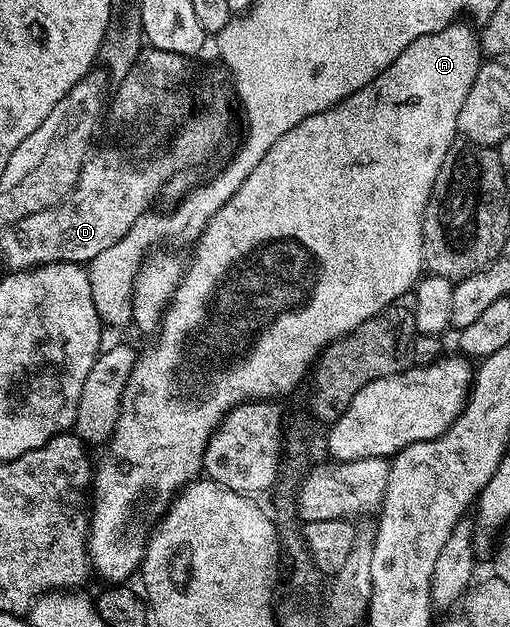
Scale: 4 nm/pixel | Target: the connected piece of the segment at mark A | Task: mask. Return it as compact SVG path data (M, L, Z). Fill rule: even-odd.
M453 22L447 24L442 30L438 30L434 34L426 34L420 36L414 42L410 42L410 46L406 46L406 50L402 50L402 54L398 54L398 58L394 58L394 62L390 62L390 66L386 66L386 70L382 70L378 74L378 78L374 78L366 86L362 86L362 90L358 90L354 94L347 96L342 102L338 102L333 108L322 110L318 114L308 116L302 122L298 122L298 126L294 126L294 130L286 130L286 134L282 134L282 138L278 138L278 142L274 142L274 146L270 146L270 150L266 150L266 154L262 158L262 162L258 162L258 166L254 166L254 170L250 170L250 178L246 178L246 182L242 182L242 186L238 186L238 194L234 194L234 198L230 198L230 202L226 202L226 206L222 206L222 210L218 210L218 214L214 214L214 218L210 218L210 222L206 226L206 230L200 235L200 239L195 241L194 248L196 253L193 254L192 260L185 267L184 277L180 280L180 285L176 287L176 292L172 296L172 301L168 304L167 310L164 312L164 320L160 324L160 331L155 333L154 340L156 345L148 348L145 352L141 351L136 358L136 365L130 374L130 382L124 391L124 397L120 403L120 413L118 414L118 422L116 428L112 432L110 447L112 447L112 464L104 464L95 469L94 472L94 503L90 508L90 523L88 526L88 556L92 560L92 567L95 575L101 576L102 579L108 580L104 582L128 582L131 576L137 575L139 566L144 561L144 551L148 546L150 537L150 529L161 519L169 510L169 505L176 499L178 493L187 488L193 480L201 475L204 466L204 452L208 449L212 436L216 433L217 428L224 423L225 416L237 408L240 404L248 401L275 401L276 396L284 396L287 392L292 392L299 386L304 378L304 374L309 373L310 367L315 363L317 356L336 340L340 340L346 334L350 334L358 326L362 326L362 322L366 322L370 318L374 318L374 314L378 314L386 306L390 306L390 302L397 300L399 296L409 295L415 289L417 280L421 279L422 273L425 271L424 266L424 235L422 234L422 226L424 225L424 211L428 205L428 199L432 193L434 182L438 178L438 170L442 170L442 162L446 158L446 154L457 143L458 140L458 114L462 114L462 102L466 102L466 94L470 94L470 86L474 86L474 78L478 74L482 63L482 49L480 47L480 37L477 29L467 28L461 22Z

